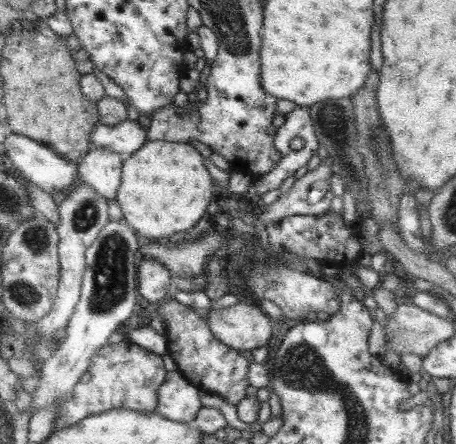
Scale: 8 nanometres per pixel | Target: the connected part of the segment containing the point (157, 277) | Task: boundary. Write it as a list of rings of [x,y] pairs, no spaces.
[[[152,259],[139,261],[139,292],[150,302],[165,300],[172,293],[172,271],[163,263]]]

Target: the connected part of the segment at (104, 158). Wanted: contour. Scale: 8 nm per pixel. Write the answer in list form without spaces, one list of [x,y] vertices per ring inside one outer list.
[[[91,147],[80,161],[81,180],[94,185],[108,200],[117,199],[125,176],[122,157],[115,150]]]

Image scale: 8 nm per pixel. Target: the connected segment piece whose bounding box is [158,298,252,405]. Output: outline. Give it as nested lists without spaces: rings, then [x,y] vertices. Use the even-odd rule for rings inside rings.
[[[176,298],[162,302],[162,308],[158,309],[169,320],[167,337],[170,355],[175,359],[179,370],[190,379],[190,383],[196,384],[201,391],[218,395],[232,405],[238,405],[247,397],[246,389],[249,384],[246,380],[246,372],[252,362],[248,353],[226,346],[226,343],[218,339],[210,330],[204,313]]]

